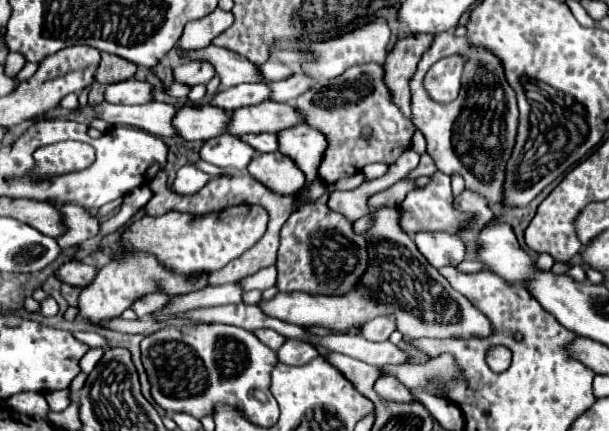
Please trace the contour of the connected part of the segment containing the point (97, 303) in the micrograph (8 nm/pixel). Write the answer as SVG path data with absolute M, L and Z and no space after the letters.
M134 253L134 255L124 255L122 261L110 261L106 267L102 267L98 271L98 275L94 277L94 281L90 281L90 285L86 285L78 297L78 315L88 321L98 325L104 319L110 317L120 317L122 311L126 311L134 299L152 293L152 291L164 291L168 295L180 295L180 293L188 293L188 291L196 291L208 285L208 275L174 275L168 269L164 269L162 265L158 265L158 261L154 261L154 257L146 255L146 253Z

